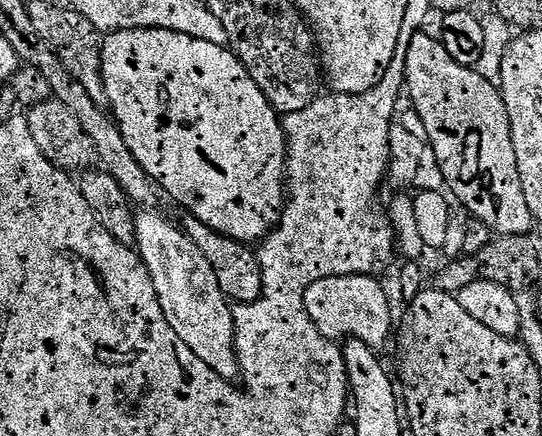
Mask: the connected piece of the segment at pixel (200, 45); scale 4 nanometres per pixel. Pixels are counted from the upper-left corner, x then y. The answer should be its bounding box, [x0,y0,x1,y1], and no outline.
[102,30,288,244]

